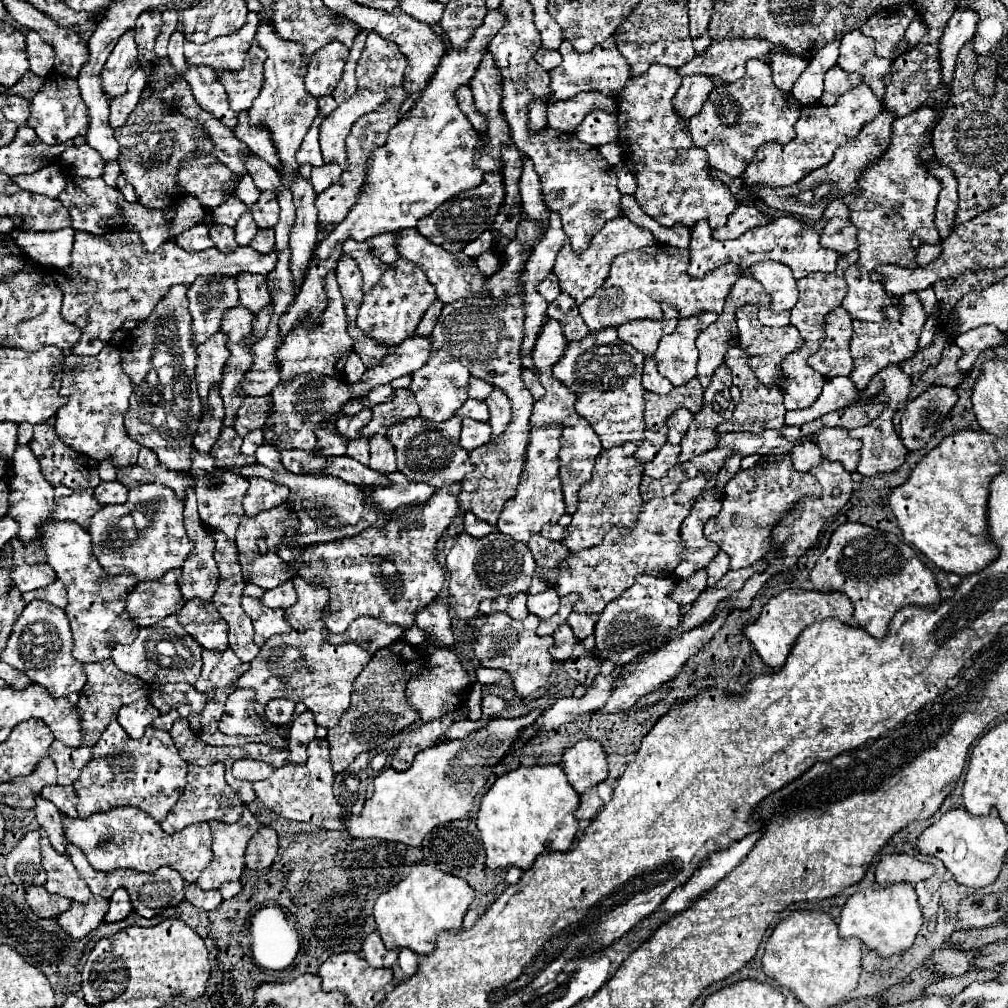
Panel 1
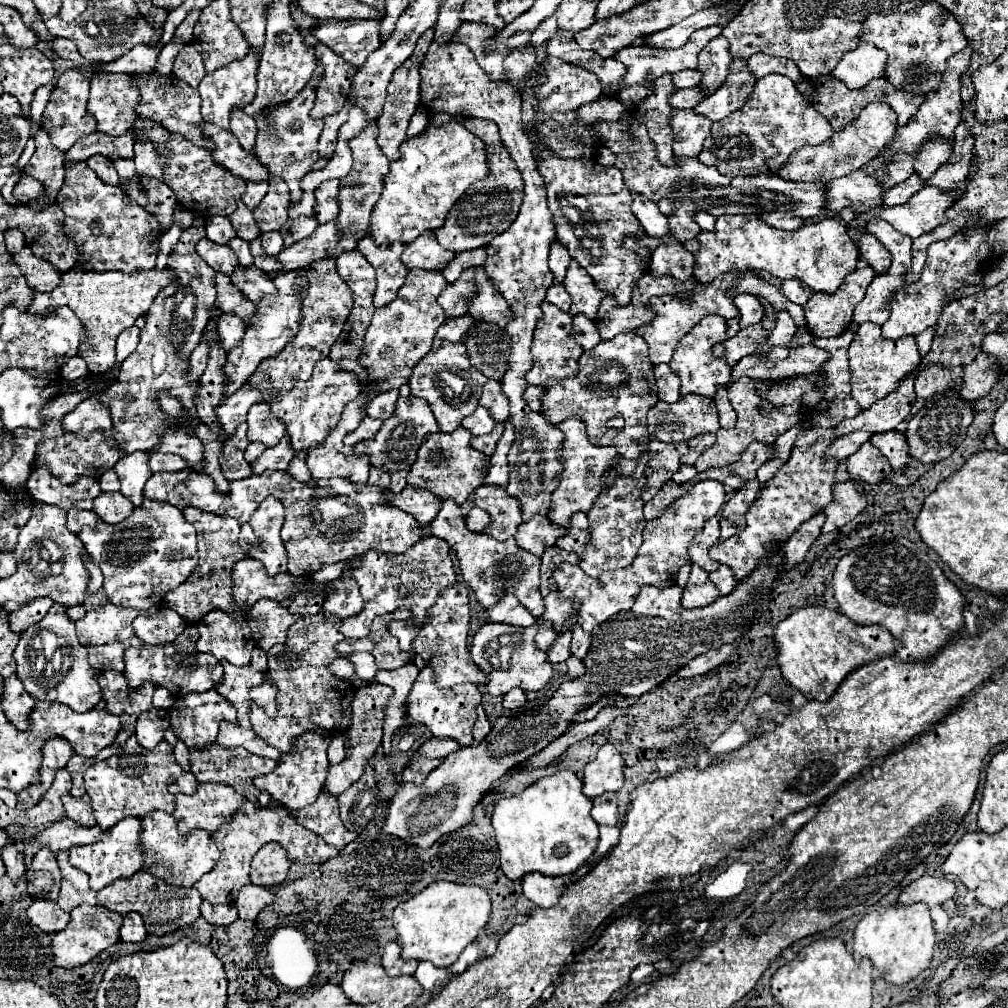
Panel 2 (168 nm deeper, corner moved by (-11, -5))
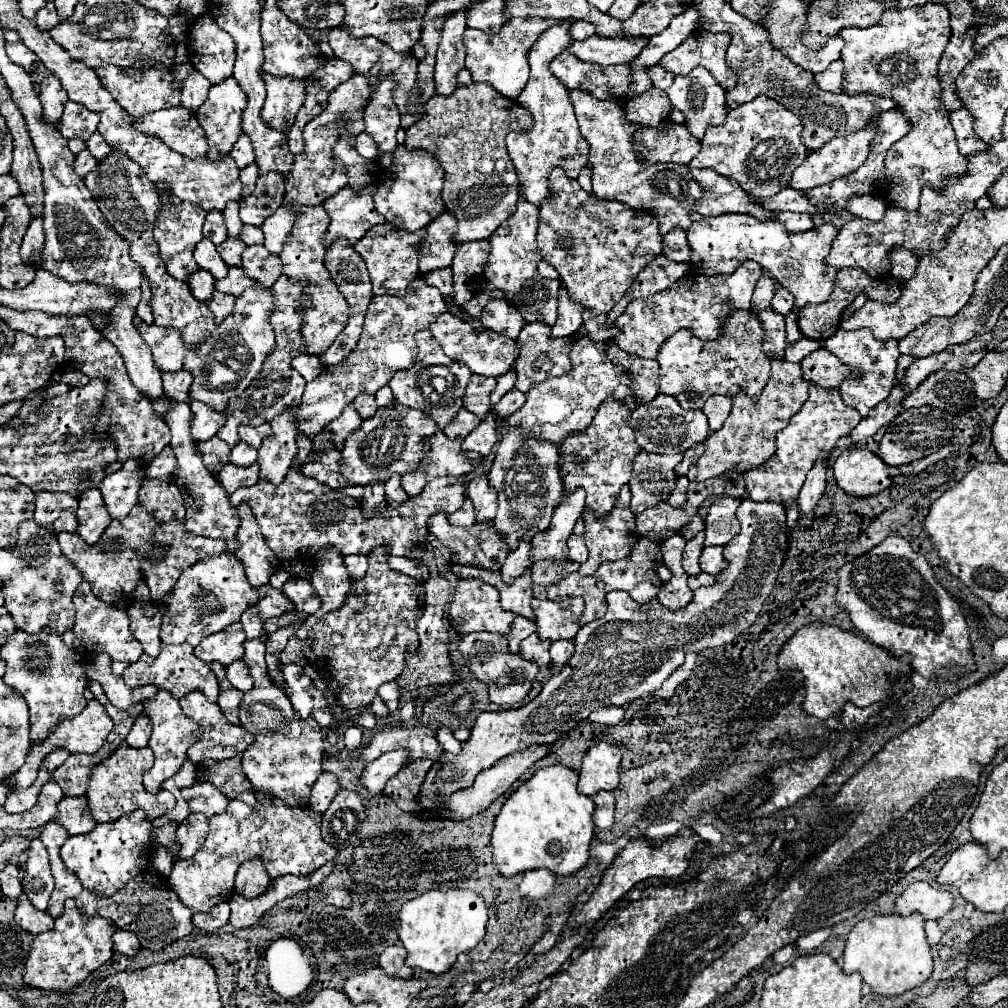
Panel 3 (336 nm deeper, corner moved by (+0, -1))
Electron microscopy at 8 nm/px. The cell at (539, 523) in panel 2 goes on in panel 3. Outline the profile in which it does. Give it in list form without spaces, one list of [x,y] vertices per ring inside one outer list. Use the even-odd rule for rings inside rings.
[[[519,543],[519,547],[507,555],[507,561],[501,567],[501,577],[505,585],[511,585],[519,575],[525,573],[527,565],[531,563],[529,549],[531,549],[531,543]]]

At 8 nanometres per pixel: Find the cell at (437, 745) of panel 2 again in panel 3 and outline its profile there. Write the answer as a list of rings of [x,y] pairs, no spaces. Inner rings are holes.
[[[391,751],[387,755],[381,755],[377,761],[371,761],[365,765],[363,773],[359,775],[359,783],[371,793],[377,795],[383,791],[385,783],[399,773],[403,763],[407,761],[405,751]]]

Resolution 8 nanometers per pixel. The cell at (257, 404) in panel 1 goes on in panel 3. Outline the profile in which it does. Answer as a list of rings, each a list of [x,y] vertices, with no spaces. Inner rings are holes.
[[[263,425],[263,427],[239,427],[239,437],[241,437],[241,441],[245,441],[251,447],[259,449],[263,437],[271,437],[271,425]]]

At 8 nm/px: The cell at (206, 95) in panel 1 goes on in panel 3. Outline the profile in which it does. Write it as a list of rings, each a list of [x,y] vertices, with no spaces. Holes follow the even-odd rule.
[[[245,133],[239,137],[239,143],[233,147],[231,157],[235,159],[235,163],[237,163],[237,167],[239,167],[239,169],[245,169],[245,167],[249,167],[249,165],[255,161],[253,145],[251,145],[251,141],[247,139],[247,135],[245,135]]]

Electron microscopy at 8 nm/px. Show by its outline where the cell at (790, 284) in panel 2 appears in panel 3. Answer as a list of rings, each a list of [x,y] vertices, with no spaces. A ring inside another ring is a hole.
[[[779,287],[777,293],[775,293],[775,297],[773,297],[773,301],[771,301],[771,307],[775,309],[775,313],[779,313],[779,315],[787,315],[787,313],[793,309],[791,293],[789,293],[787,289]]]

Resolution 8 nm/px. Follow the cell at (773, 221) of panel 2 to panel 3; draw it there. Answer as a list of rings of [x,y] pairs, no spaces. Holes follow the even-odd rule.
[[[785,211],[783,215],[777,217],[789,231],[811,231],[815,227],[813,223],[813,215],[809,213],[791,213]]]

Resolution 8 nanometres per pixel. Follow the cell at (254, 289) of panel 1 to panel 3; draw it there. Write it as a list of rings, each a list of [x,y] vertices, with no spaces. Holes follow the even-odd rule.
[[[229,267],[229,275],[221,281],[217,281],[215,287],[223,293],[231,293],[237,297],[243,289],[251,287],[251,279],[247,279],[247,275],[243,275],[241,267]]]

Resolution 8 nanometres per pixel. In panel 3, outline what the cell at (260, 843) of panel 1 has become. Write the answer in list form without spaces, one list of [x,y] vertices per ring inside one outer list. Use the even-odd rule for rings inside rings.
[[[251,859],[243,863],[235,877],[235,893],[247,899],[259,897],[269,889],[269,875],[263,871],[261,859]]]

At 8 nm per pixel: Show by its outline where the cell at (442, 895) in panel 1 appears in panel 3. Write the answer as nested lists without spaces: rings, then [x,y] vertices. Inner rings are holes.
[[[467,889],[427,891],[425,895],[407,901],[399,913],[399,939],[407,949],[407,965],[427,973],[445,973],[453,967],[459,953],[471,951],[485,937],[487,907],[483,899]]]

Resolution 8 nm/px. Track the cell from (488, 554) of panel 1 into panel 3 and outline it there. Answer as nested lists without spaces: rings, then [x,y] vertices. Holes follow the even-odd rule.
[[[451,567],[451,571],[457,577],[479,577],[491,585],[495,585],[501,593],[501,603],[505,611],[511,611],[515,615],[521,615],[529,621],[535,621],[533,609],[531,609],[531,599],[533,599],[533,583],[531,583],[531,573],[525,571],[519,579],[515,579],[513,585],[505,585],[501,581],[501,573],[487,575],[487,571],[479,571],[475,567]]]

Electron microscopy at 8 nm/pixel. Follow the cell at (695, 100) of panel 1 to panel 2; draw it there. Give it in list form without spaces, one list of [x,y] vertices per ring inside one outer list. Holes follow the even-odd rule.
[[[674,109],[674,121],[672,121],[674,153],[678,157],[698,157],[704,139],[710,135],[710,127],[712,127],[712,119],[708,119],[706,115],[698,115],[694,109]]]

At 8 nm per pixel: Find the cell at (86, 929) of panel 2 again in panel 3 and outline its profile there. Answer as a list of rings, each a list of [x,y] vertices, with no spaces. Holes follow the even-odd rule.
[[[69,899],[65,903],[65,913],[55,919],[55,927],[51,931],[39,933],[33,943],[25,963],[23,981],[27,987],[33,989],[47,989],[47,991],[61,991],[71,993],[77,985],[81,985],[95,969],[107,963],[113,955],[113,939],[111,935],[117,927],[103,917],[91,917],[83,923],[83,913],[77,911],[75,901]]]

